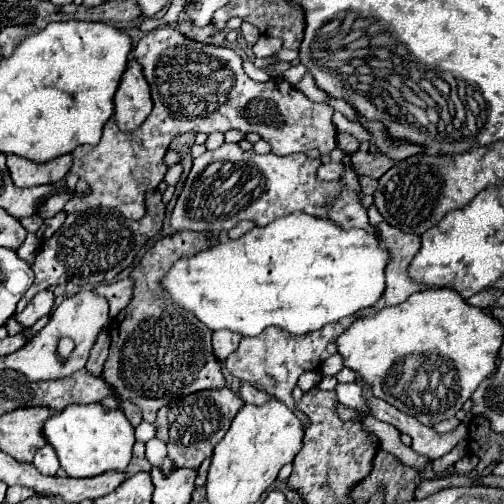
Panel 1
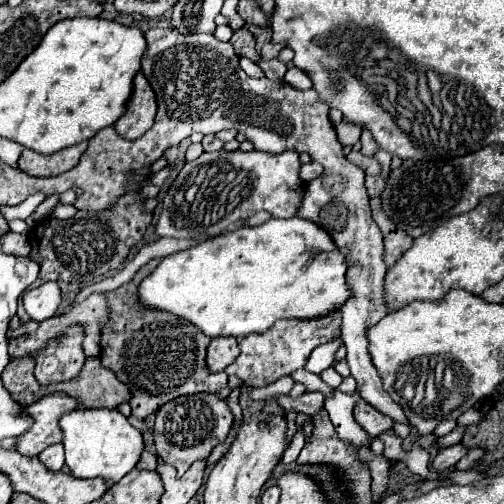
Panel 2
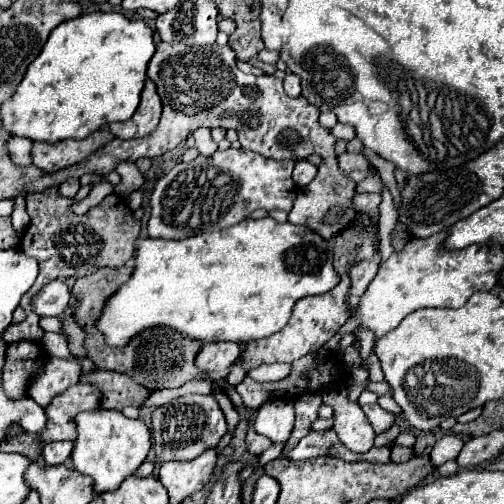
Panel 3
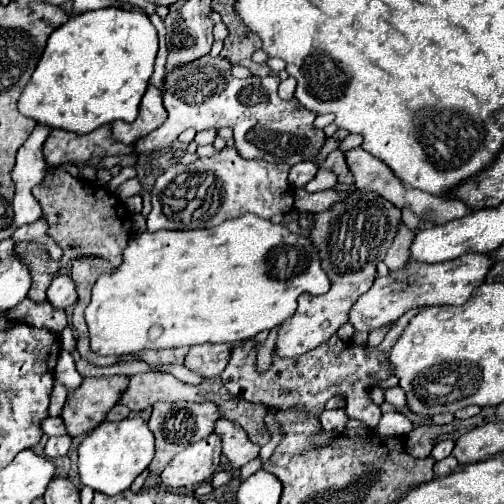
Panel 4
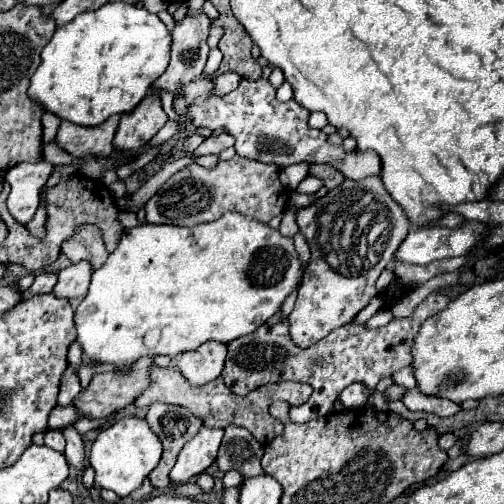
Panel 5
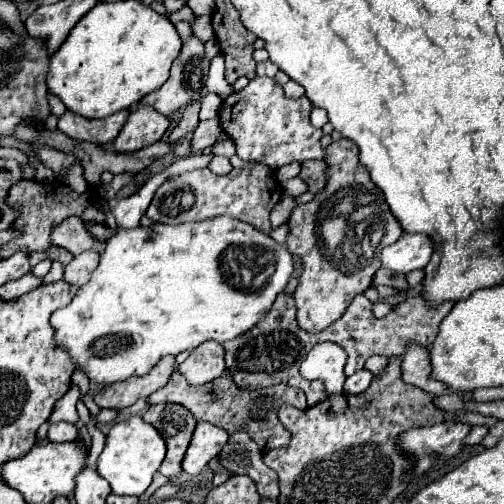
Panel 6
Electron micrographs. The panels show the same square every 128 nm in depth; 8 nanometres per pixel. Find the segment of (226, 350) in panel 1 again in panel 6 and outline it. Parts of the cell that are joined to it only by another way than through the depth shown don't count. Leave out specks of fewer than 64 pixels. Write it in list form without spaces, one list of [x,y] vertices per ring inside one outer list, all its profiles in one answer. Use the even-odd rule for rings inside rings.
[[[204,342],[190,352],[190,356],[178,366],[192,386],[212,382],[224,372],[224,348],[220,342]]]

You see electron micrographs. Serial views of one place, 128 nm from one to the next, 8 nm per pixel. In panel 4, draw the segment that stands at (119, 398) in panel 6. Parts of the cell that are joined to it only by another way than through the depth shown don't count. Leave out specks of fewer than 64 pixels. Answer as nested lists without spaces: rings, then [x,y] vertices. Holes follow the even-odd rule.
[[[110,376],[110,378],[84,378],[82,384],[74,390],[74,392],[68,392],[68,398],[66,398],[66,404],[64,404],[64,410],[60,414],[60,418],[64,420],[66,424],[66,432],[76,438],[80,434],[86,434],[90,430],[96,428],[96,424],[100,424],[106,414],[112,410],[112,406],[118,404],[118,398],[120,394],[124,392],[124,388],[128,386],[128,380],[126,376]]]

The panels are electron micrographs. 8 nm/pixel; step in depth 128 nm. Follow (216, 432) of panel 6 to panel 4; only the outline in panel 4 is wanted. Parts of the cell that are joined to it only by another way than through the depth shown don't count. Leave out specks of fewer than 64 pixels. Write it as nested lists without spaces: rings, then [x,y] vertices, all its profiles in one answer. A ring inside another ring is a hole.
[[[216,434],[190,444],[170,460],[162,470],[160,480],[170,488],[194,488],[202,482],[208,482],[220,466],[222,442]]]

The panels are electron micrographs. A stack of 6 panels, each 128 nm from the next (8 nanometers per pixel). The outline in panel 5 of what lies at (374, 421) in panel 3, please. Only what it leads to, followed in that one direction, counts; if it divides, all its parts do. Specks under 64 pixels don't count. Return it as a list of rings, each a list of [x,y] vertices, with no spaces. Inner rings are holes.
[[[430,294],[424,302],[420,302],[410,318],[392,320],[388,326],[378,330],[366,330],[366,326],[346,324],[336,328],[332,334],[328,334],[324,340],[316,342],[310,348],[296,348],[294,342],[288,336],[288,320],[278,322],[274,326],[262,324],[256,332],[246,334],[242,338],[236,338],[228,344],[228,356],[222,370],[224,384],[238,396],[244,396],[268,382],[282,382],[282,380],[296,380],[296,382],[308,382],[314,388],[314,396],[300,406],[290,407],[289,417],[292,422],[306,422],[320,416],[328,416],[334,412],[334,400],[338,394],[354,384],[364,384],[370,392],[376,390],[376,384],[392,376],[396,370],[412,364],[412,342],[416,332],[420,330],[420,324],[434,316],[436,312],[444,310],[448,306],[450,298],[442,294]]]

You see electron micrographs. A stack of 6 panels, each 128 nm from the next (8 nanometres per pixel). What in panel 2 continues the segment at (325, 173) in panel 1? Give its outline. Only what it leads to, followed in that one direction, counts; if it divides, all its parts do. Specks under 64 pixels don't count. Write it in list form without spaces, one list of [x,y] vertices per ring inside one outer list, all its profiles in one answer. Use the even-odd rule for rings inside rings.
[[[310,162],[310,164],[304,164],[304,166],[300,168],[300,178],[302,178],[304,182],[310,182],[310,180],[318,178],[322,172],[324,172],[324,168],[322,168],[320,164]]]

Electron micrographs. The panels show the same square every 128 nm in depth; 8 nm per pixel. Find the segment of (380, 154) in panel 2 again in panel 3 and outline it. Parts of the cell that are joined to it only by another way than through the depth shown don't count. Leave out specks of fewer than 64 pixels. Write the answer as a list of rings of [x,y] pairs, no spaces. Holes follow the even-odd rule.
[[[384,187],[382,191],[382,202],[379,205],[380,218],[379,218],[379,233],[380,233],[380,252],[381,252],[381,263],[386,261],[391,254],[394,252],[391,242],[390,234],[394,230],[398,213],[394,206],[393,198],[388,190]]]

